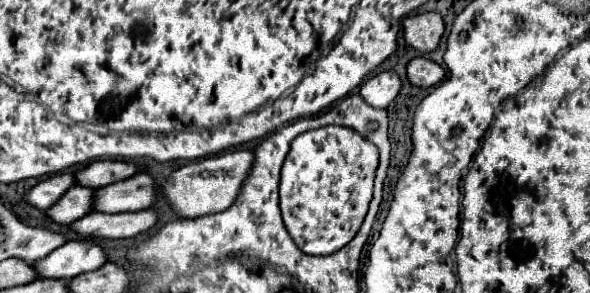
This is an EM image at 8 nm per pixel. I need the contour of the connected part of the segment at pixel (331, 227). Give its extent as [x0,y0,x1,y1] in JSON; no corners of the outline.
[280,126,378,256]

